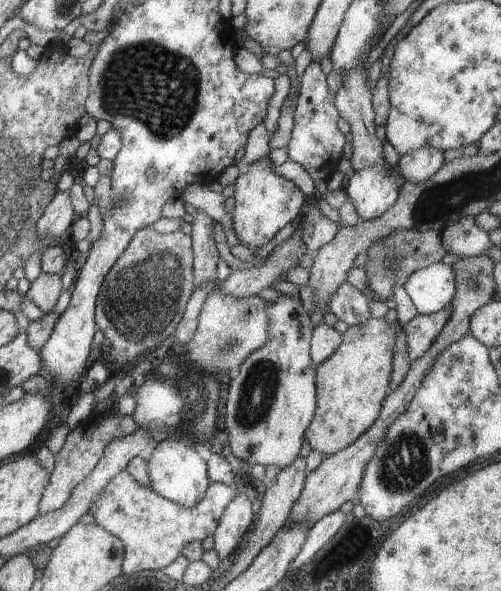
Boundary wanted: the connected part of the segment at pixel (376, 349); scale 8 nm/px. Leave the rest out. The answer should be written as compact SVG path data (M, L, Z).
M371 318L366 324L351 326L342 333L342 344L336 352L327 358L317 368L317 410L313 416L313 424L305 432L306 442L312 451L318 451L325 456L332 456L349 447L356 439L360 439L378 416L385 399L392 394L393 356L396 351L397 334L403 330L402 325L390 324L386 318Z

